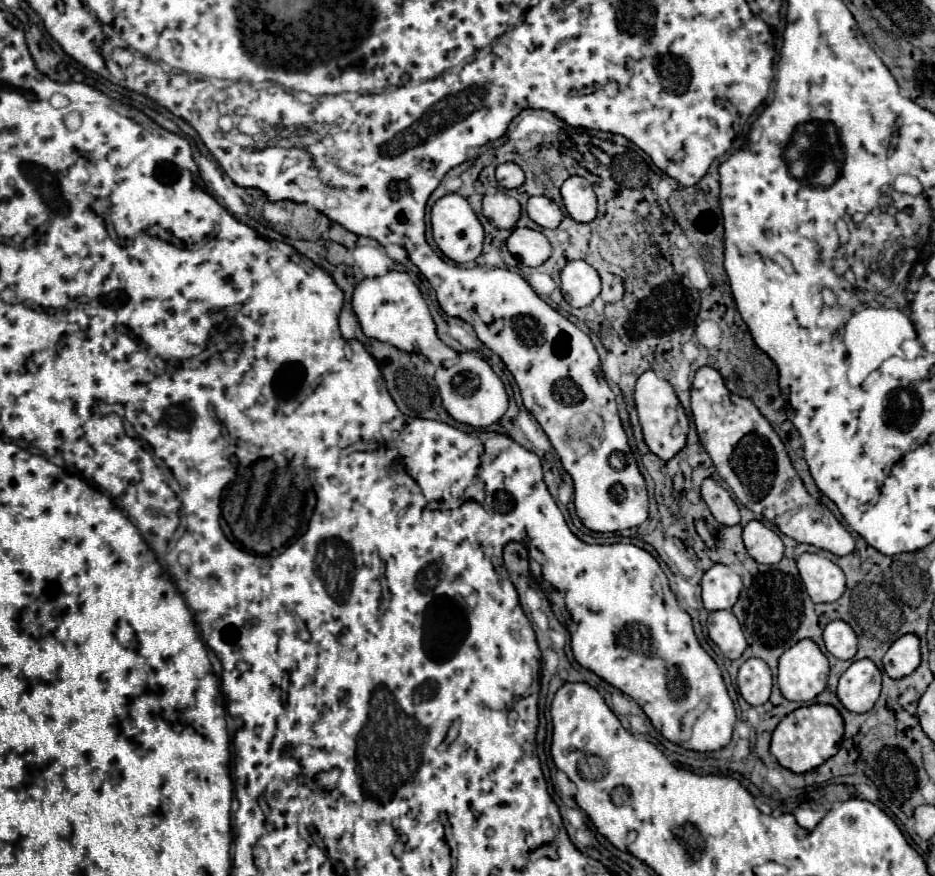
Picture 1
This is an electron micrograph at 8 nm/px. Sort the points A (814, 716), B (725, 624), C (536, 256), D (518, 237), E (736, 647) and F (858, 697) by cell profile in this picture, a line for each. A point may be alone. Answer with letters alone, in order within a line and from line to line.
A
B E
C D
F

